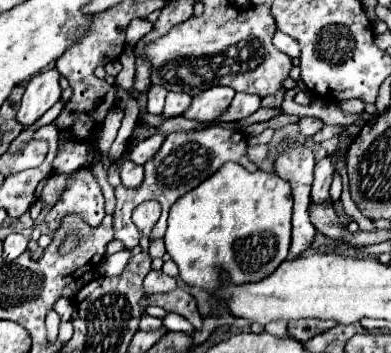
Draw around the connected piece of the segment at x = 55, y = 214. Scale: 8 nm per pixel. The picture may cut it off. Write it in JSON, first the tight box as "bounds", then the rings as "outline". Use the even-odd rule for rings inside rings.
{"bounds":[46,168,104,230],"outline":[[[82,168],[70,178],[60,200],[56,202],[56,206],[46,216],[48,228],[56,230],[60,224],[60,218],[68,212],[82,214],[82,218],[90,226],[98,226],[102,222],[102,218],[104,218],[104,196],[102,196],[100,186],[94,180],[90,168]]]}

